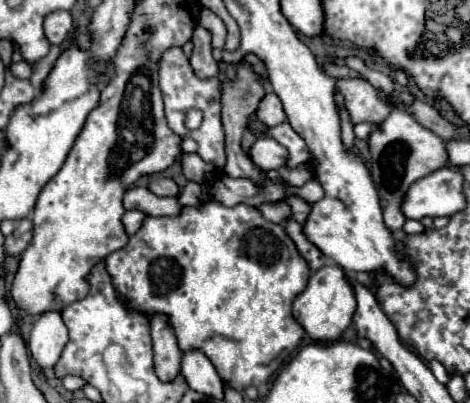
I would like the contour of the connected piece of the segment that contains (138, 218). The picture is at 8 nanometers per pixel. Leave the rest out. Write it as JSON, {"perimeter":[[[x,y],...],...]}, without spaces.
{"perimeter":[[[127,211],[125,215],[123,215],[123,225],[125,225],[125,231],[129,233],[129,235],[133,235],[139,227],[141,227],[141,223],[143,223],[143,219],[145,219],[145,213],[143,211]]]}

